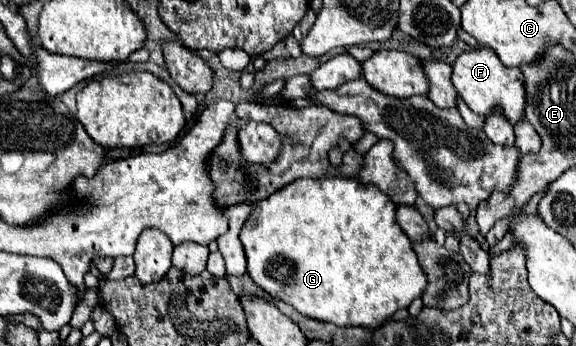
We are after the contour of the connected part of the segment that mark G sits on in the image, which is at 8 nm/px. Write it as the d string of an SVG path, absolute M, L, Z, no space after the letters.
M327 176L295 180L253 204L253 212L241 228L247 272L271 298L291 304L303 316L333 322L335 326L379 328L397 310L409 308L427 284L411 240L395 222L395 210L397 206L377 186L361 184L357 178Z

